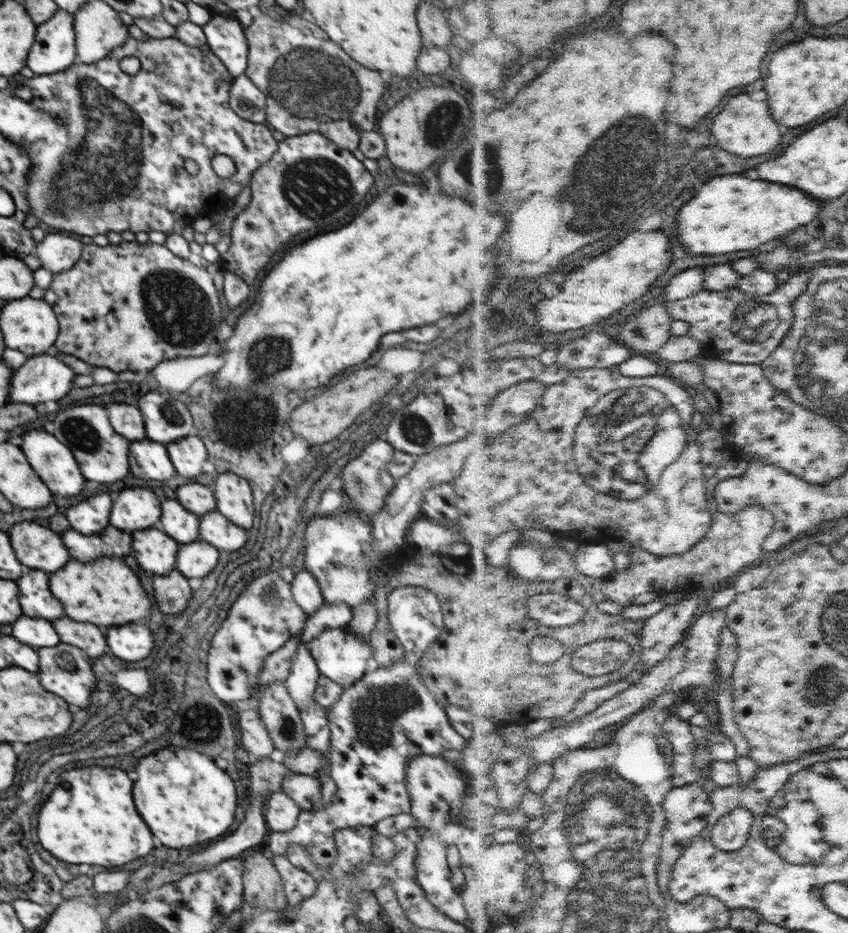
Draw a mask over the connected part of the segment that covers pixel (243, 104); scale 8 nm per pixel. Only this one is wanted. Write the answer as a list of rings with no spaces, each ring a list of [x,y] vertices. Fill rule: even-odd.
[[[245,74],[234,77],[229,103],[240,118],[258,124],[266,123],[265,94]]]

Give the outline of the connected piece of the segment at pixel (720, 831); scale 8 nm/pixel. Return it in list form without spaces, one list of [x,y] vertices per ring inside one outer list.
[[[738,807],[734,812],[722,817],[714,827],[714,842],[727,851],[740,850],[749,841],[754,823],[754,812],[748,807]]]

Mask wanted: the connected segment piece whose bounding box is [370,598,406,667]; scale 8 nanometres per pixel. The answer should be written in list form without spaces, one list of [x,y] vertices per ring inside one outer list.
[[[378,598],[378,604],[376,604],[377,624],[375,630],[370,633],[370,646],[378,667],[392,667],[394,663],[402,663],[406,653],[391,630],[387,604],[384,604],[384,600],[387,600],[387,598],[382,598],[382,600]]]

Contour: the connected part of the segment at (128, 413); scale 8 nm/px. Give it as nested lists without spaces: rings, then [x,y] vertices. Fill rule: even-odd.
[[[108,404],[107,415],[114,430],[128,441],[147,439],[142,413],[137,406],[130,404]],[[110,406],[110,408],[108,408]]]

